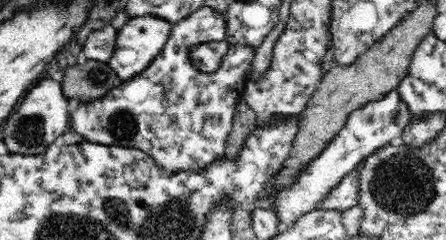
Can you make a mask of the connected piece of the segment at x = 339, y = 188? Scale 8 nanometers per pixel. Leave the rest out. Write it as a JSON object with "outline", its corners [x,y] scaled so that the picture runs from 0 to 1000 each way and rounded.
{"outline":[[[798,708],[776,725],[756,775],[744,779],[722,833],[704,850],[704,879],[753,879],[753,888],[791,867],[803,850]]]}

